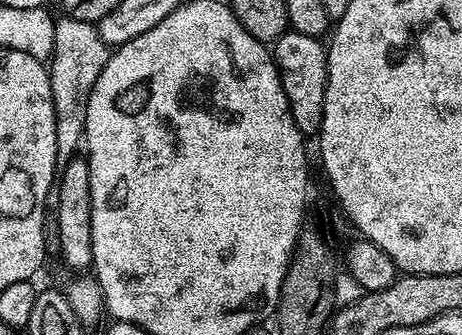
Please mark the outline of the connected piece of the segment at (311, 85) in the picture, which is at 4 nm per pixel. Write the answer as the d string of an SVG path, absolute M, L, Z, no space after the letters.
M286 30L272 45L271 51L283 82L283 94L287 94L287 102L291 106L291 118L295 118L295 126L299 126L302 136L316 137L323 122L323 102L327 90L329 54L326 45L316 36Z

